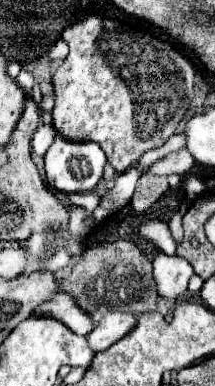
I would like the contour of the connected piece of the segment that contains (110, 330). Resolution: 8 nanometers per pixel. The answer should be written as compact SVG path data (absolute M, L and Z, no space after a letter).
M110 312L104 316L96 328L86 336L90 350L102 352L114 342L118 342L122 336L126 336L134 328L134 316L132 314L120 314L120 312Z

